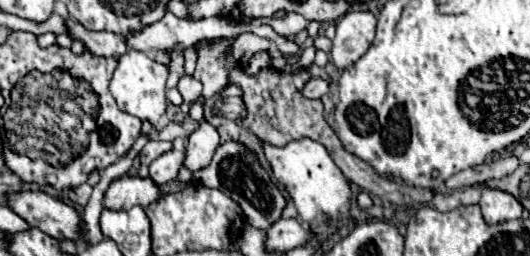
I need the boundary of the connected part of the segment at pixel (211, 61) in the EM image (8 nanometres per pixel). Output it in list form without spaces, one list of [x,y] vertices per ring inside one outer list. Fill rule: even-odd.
[[[216,40],[212,50],[204,44],[200,46],[194,78],[202,82],[204,86],[202,96],[206,100],[212,98],[222,86],[228,84],[228,70],[230,70],[228,54],[226,54],[228,46],[232,46],[232,40]]]

